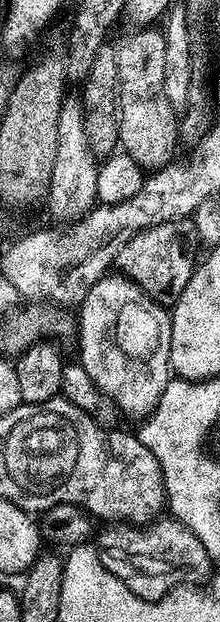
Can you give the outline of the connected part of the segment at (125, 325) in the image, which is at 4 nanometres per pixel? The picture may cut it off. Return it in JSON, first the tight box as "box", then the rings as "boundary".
{"box":[78,273,173,421],"boundary":[[[108,273],[89,289],[85,301],[78,308],[79,355],[85,373],[93,377],[93,385],[115,404],[120,416],[142,421],[151,414],[161,393],[173,378],[171,370],[171,312],[156,299],[150,299],[133,280],[122,273]]]}

